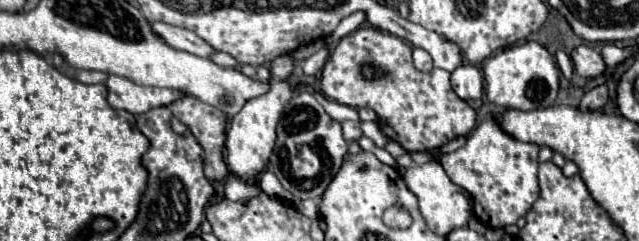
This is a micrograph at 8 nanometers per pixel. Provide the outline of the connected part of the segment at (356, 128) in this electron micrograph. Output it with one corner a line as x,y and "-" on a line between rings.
344,120
340,122
342,124
342,136
346,142
352,142
356,138
362,136
362,130
360,130
360,122
352,122
352,120

